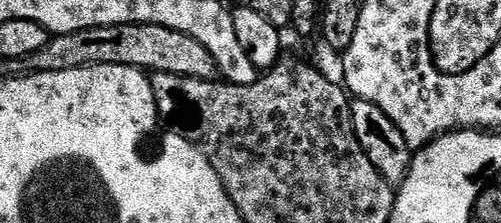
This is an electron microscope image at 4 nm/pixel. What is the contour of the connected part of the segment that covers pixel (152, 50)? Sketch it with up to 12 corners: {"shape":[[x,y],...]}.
{"shape":[[153,23],[52,35],[28,73],[126,65],[209,81],[211,53]]}

